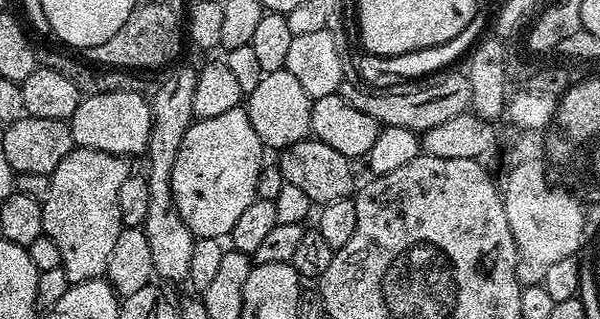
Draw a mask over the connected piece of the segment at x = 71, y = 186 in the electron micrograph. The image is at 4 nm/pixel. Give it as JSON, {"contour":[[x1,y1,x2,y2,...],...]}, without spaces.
{"contour":[[76,146,47,179,48,191,42,197,40,208,43,237,58,244,69,283,104,278,108,273,110,252,122,228,118,212,118,187,130,172,128,162,127,157,118,154]]}

